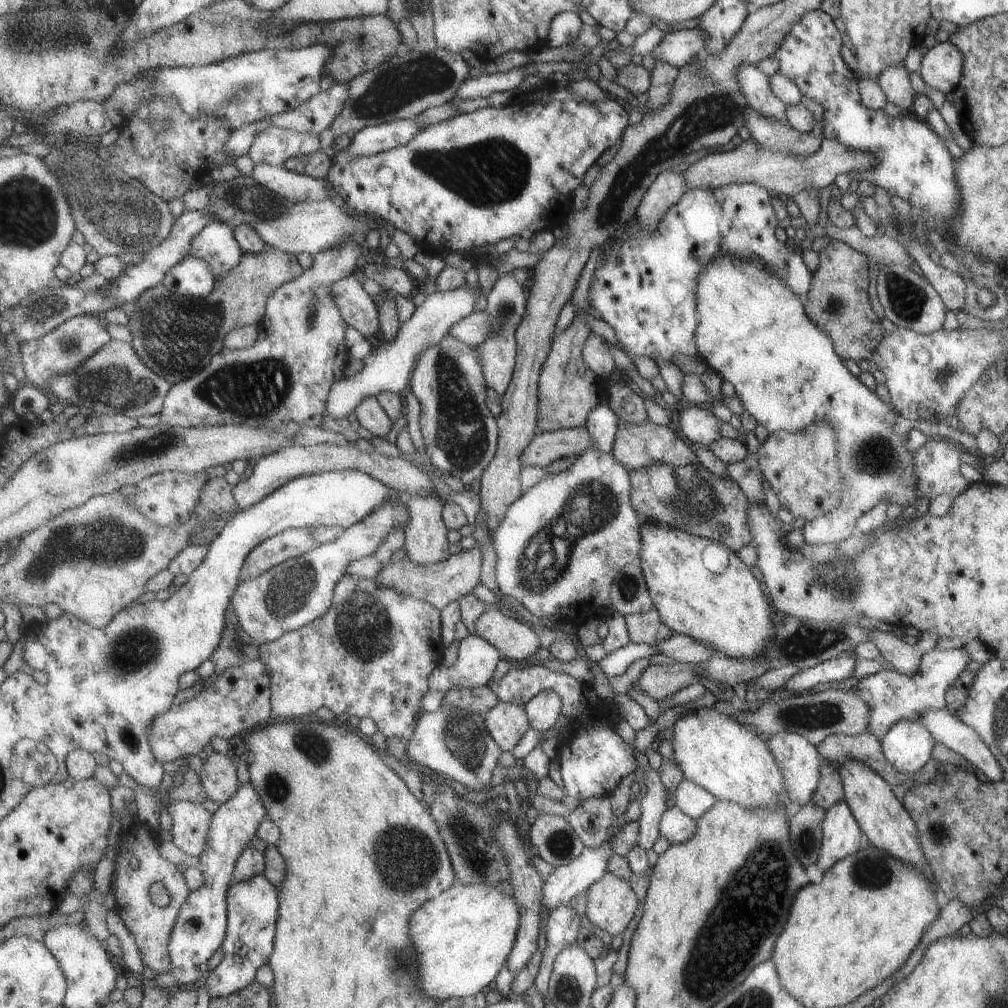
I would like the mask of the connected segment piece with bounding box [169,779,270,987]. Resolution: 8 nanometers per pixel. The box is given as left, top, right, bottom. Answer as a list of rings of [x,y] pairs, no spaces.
[[[253,780],[245,782],[235,797],[225,805],[219,805],[215,813],[215,820],[211,824],[209,848],[200,857],[200,870],[205,874],[205,888],[191,892],[187,902],[181,908],[181,914],[173,928],[169,956],[171,956],[171,974],[177,986],[199,986],[211,972],[209,960],[213,954],[222,948],[228,934],[227,890],[232,882],[237,858],[241,857],[243,850],[249,842],[259,834],[259,826],[269,817],[269,810],[257,792]]]

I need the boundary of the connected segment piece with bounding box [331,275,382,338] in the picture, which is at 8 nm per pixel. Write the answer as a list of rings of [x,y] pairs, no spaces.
[[[354,275],[335,282],[331,290],[350,326],[366,338],[371,338],[382,330],[379,302],[363,288],[363,284]]]

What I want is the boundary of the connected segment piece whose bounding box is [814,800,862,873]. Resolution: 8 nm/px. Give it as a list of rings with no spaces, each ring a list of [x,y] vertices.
[[[844,800],[827,809],[823,820],[823,840],[814,863],[819,871],[827,871],[841,858],[857,852],[862,834],[857,824]]]

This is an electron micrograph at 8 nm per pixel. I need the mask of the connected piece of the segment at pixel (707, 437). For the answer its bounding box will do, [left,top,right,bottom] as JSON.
[677,405,719,447]

